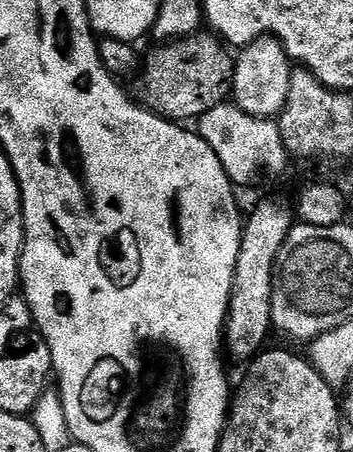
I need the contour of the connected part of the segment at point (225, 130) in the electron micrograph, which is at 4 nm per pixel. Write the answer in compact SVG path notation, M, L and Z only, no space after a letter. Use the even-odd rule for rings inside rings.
M228 101L199 116L196 131L202 140L208 142L208 147L216 153L216 157L220 158L231 183L238 187L250 184L262 173L278 175L290 162L275 120L254 118Z

